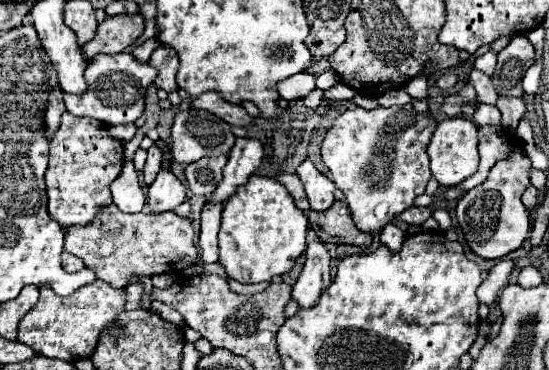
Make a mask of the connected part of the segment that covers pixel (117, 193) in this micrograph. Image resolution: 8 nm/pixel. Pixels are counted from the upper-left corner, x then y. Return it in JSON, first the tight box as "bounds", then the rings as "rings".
{"bounds":[111,168,145,212],"rings":[[[123,168],[117,176],[115,184],[111,184],[113,204],[119,206],[123,212],[141,212],[145,204],[145,192],[139,184],[135,168]]]}

